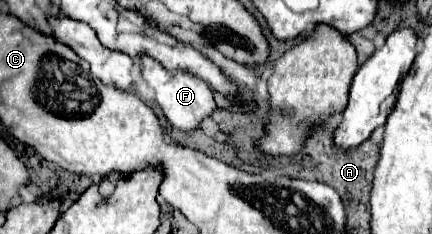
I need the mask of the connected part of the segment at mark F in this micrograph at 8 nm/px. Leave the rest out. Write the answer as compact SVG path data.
M139 56L139 60L141 60L143 80L147 82L149 88L155 90L157 104L161 106L163 114L175 128L185 130L185 132L195 130L203 122L203 118L207 118L215 110L215 100L213 100L211 88L195 74L191 74L187 70L167 70L151 56Z

